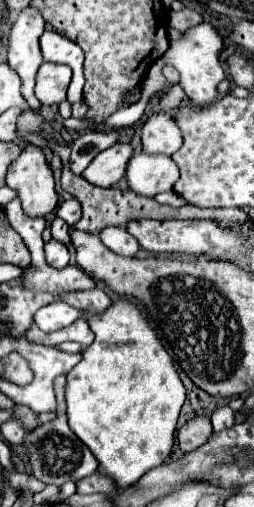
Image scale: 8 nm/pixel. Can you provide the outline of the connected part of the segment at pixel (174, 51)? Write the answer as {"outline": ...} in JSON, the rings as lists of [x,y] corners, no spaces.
{"outline":[[[203,22],[195,28],[191,28],[187,34],[183,34],[183,40],[171,42],[169,52],[163,54],[163,60],[179,70],[181,88],[185,90],[185,94],[189,98],[189,104],[195,106],[195,108],[205,108],[219,98],[217,86],[225,78],[225,72],[219,64],[221,46],[223,46],[223,38],[217,34],[217,30],[211,24]]]}

